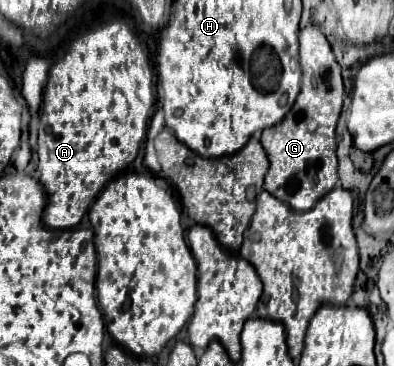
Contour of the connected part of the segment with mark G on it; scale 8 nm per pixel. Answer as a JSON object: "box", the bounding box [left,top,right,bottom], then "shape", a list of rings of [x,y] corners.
{"box":[261,25,343,211],"shape":[[[317,25],[299,31],[301,41],[301,91],[293,109],[281,125],[261,133],[263,149],[269,157],[269,171],[265,175],[265,191],[287,203],[293,211],[309,211],[321,197],[325,197],[339,181],[335,155],[335,127],[343,107],[343,79],[341,67],[335,61],[327,37]]]}

